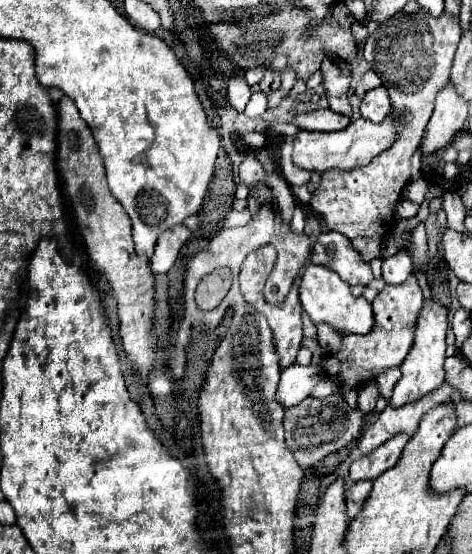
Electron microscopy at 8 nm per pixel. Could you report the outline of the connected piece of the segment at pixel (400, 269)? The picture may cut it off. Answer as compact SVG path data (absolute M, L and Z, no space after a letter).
M398 251L396 255L382 259L382 279L392 285L404 283L408 275L412 275L412 261L406 251Z

